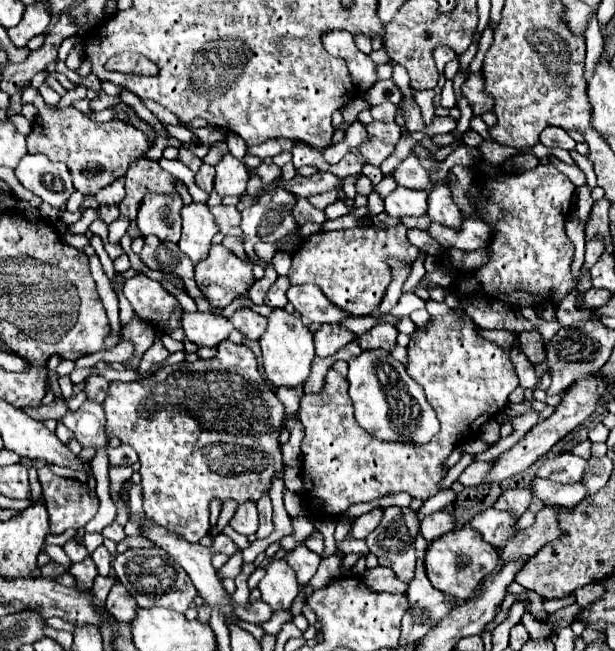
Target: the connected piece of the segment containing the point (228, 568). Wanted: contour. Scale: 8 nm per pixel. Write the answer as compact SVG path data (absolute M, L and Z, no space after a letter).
M238 552L220 570L216 571L217 576L220 580L226 578L235 579L238 576L238 572L240 572L240 566L242 566L242 554Z

